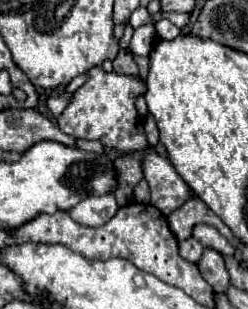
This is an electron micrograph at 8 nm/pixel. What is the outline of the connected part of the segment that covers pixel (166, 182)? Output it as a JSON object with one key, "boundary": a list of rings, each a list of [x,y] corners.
{"boundary":[[[146,150],[144,158],[144,178],[150,184],[150,204],[162,210],[164,216],[168,216],[172,210],[180,208],[184,200],[192,196],[186,182],[180,178],[180,174],[174,170],[168,158],[158,156],[152,150]]]}

